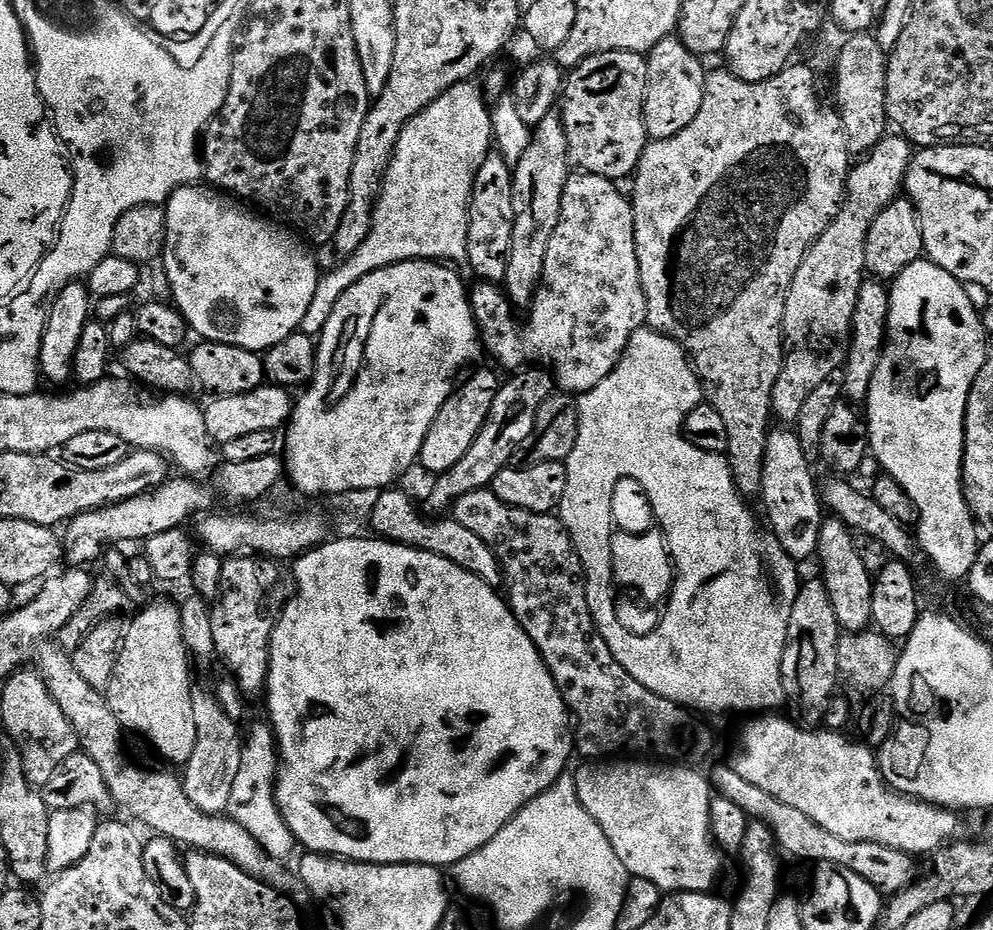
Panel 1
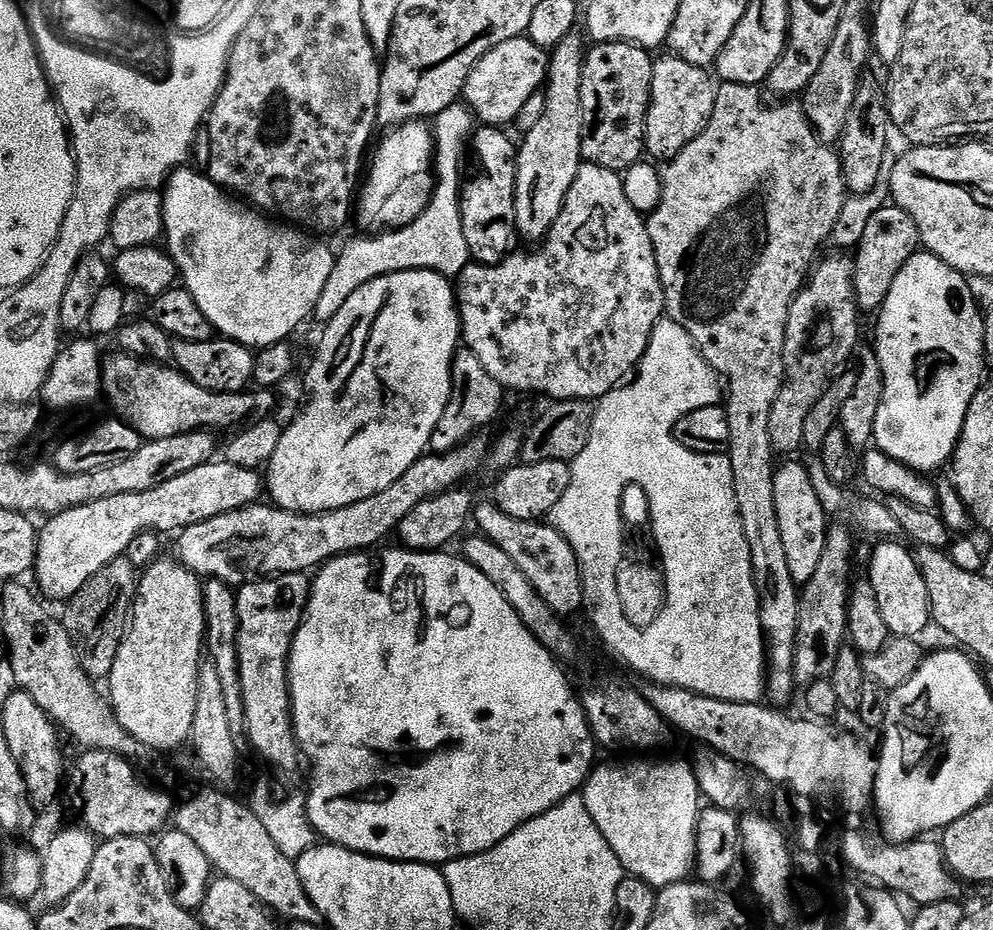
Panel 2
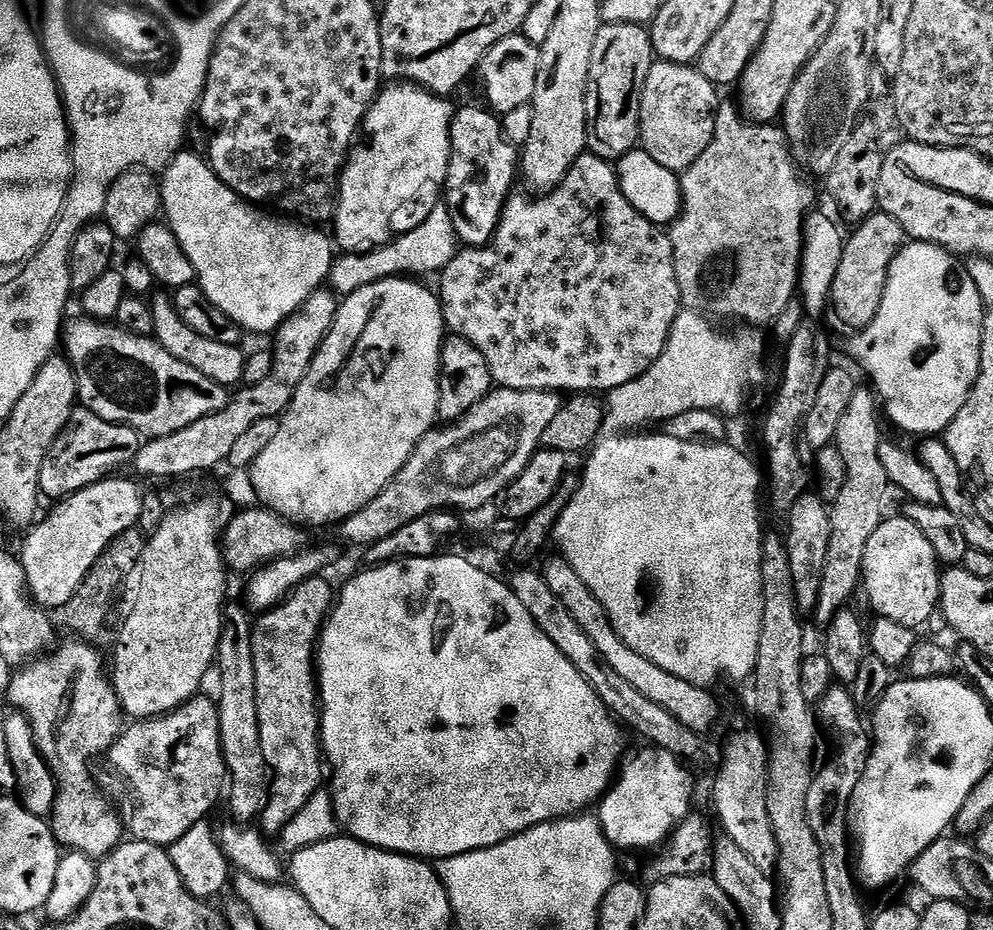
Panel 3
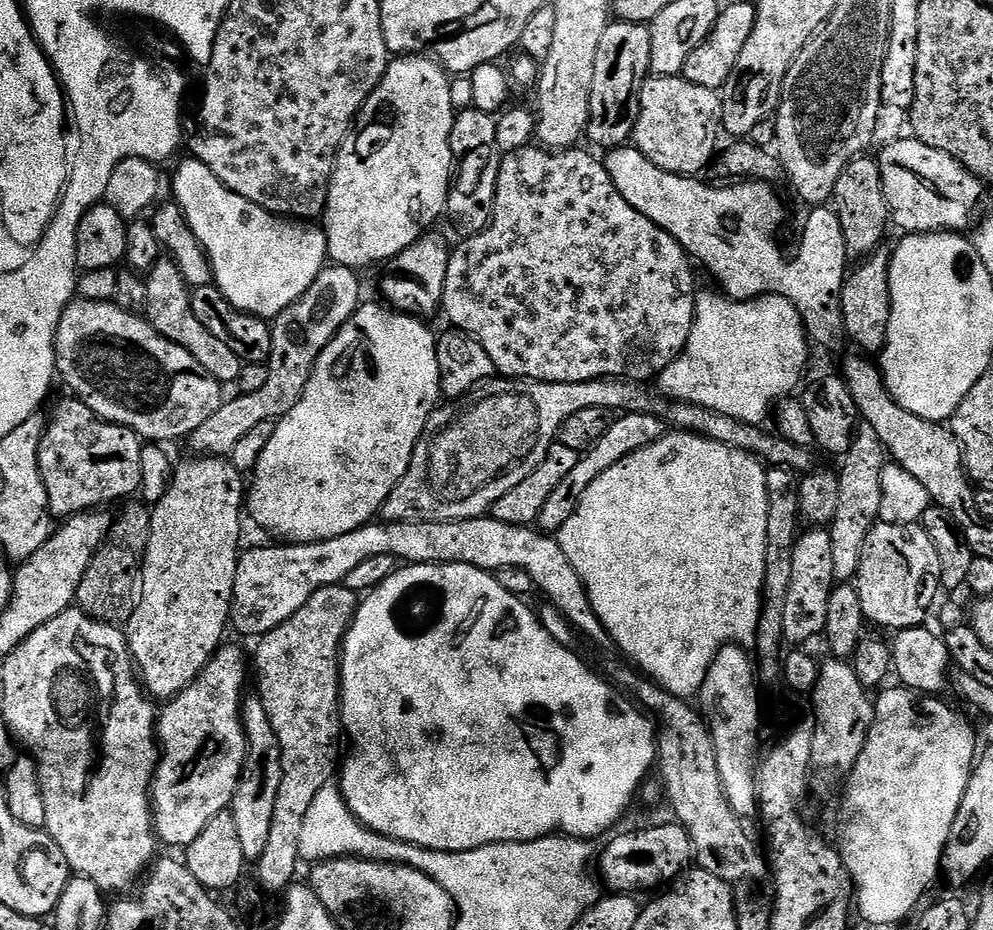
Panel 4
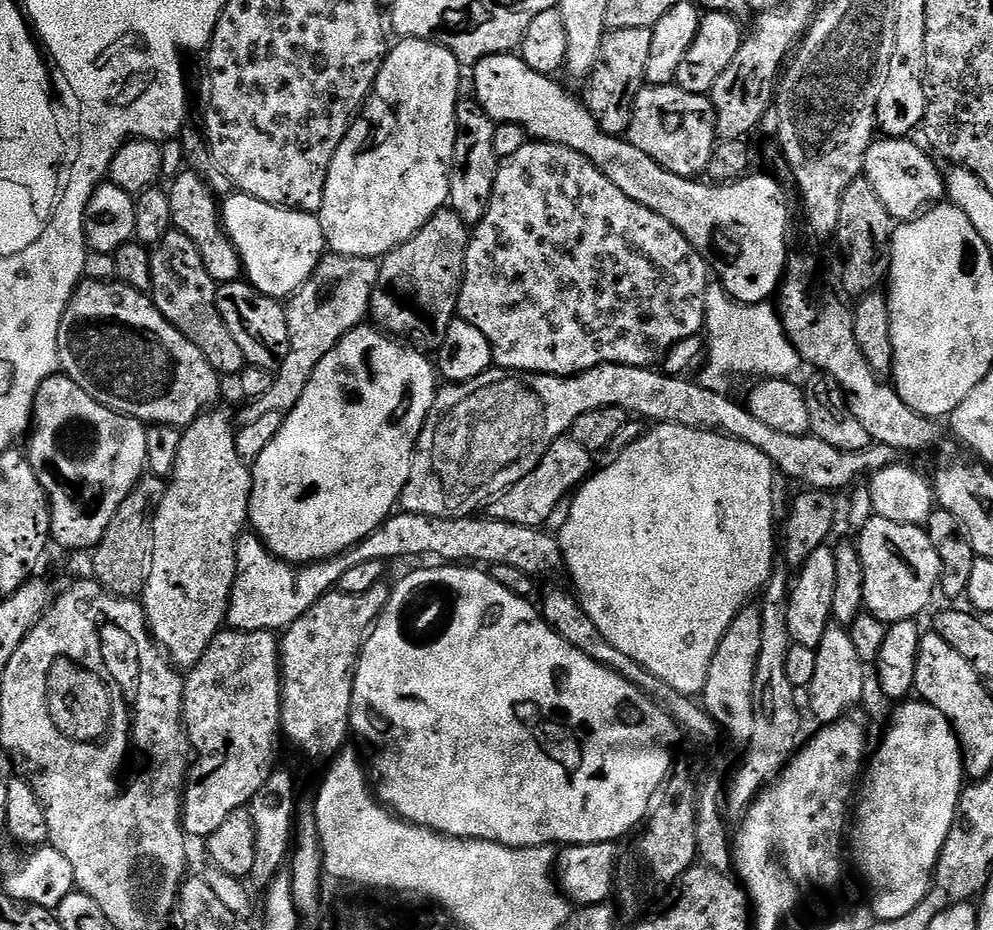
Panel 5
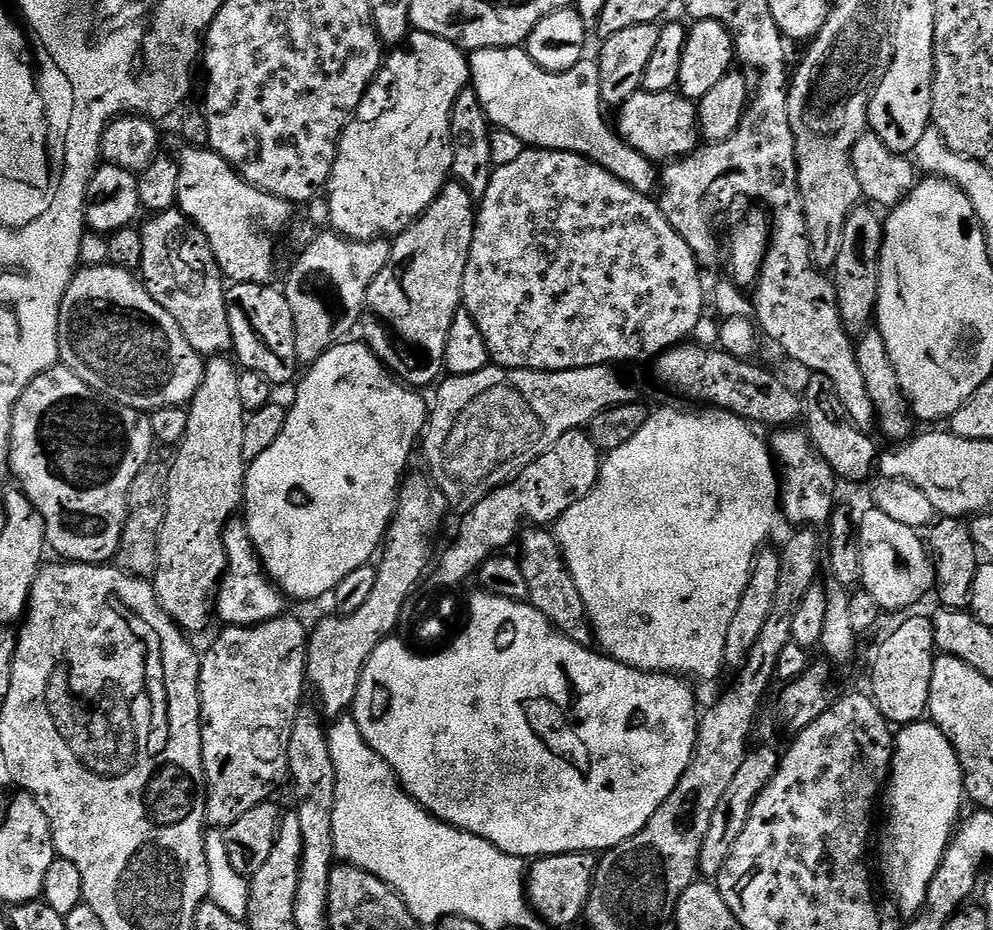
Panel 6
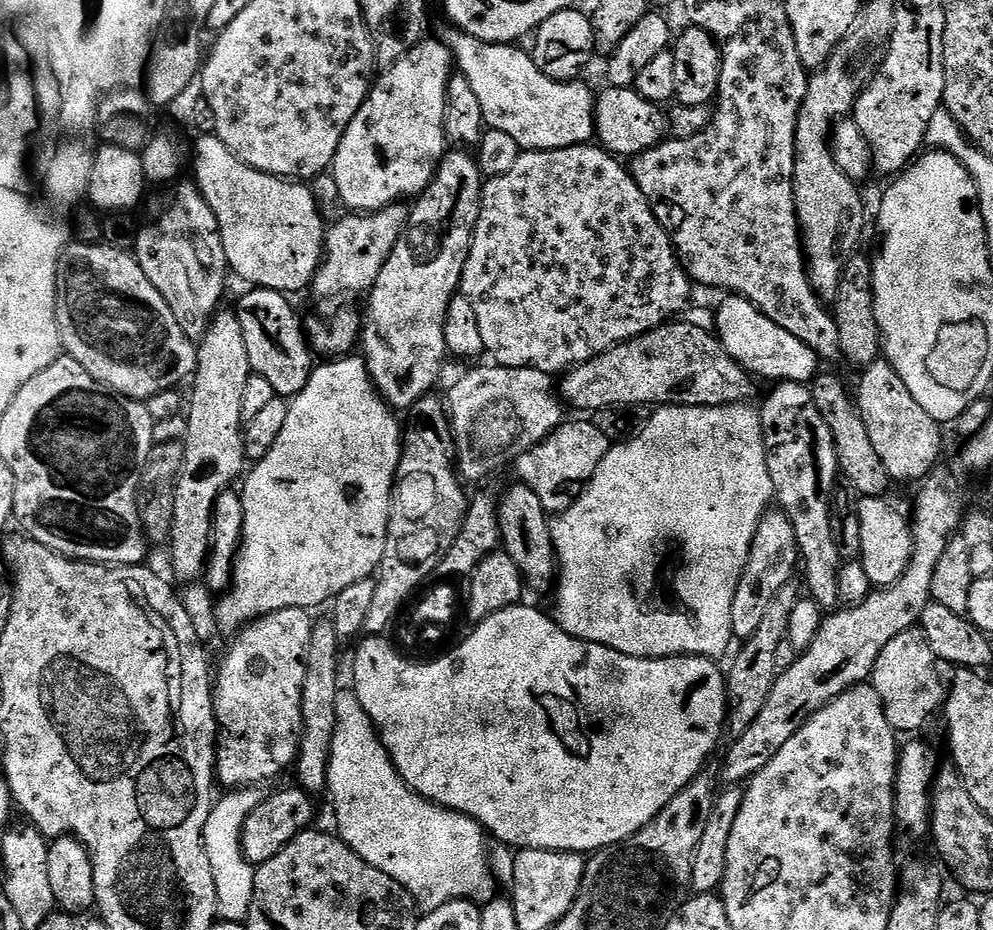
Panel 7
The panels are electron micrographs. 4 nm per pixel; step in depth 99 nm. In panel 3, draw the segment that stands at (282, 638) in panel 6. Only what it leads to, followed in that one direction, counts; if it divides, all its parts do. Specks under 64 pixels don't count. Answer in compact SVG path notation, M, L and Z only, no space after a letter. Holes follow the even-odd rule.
M197 694L187 700L181 708L154 720L132 722L123 729L114 747L107 753L106 761L128 783L128 800L132 809L126 816L126 828L131 839L170 846L190 830L190 826L201 823L204 816L216 803L221 803L222 789L228 776L228 765L224 763L224 747L220 741L220 709L215 699L207 700Z

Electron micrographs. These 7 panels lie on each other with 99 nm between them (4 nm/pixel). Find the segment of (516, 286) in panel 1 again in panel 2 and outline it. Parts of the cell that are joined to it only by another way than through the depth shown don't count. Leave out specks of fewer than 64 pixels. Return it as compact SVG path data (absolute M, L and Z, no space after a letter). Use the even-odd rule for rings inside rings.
M573 34L562 38L558 46L551 49L548 62L547 81L544 93L544 109L542 119L534 130L523 137L516 154L516 193L514 194L514 210L516 211L516 230L521 241L543 241L548 235L558 214L562 214L562 206L566 202L566 194L570 186L574 186L574 178L582 163L582 74L586 47Z

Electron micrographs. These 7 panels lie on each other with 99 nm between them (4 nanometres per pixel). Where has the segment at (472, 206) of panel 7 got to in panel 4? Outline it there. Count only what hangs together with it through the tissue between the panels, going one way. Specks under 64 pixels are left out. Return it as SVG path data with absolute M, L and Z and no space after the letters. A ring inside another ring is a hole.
M436 230L421 236L418 242L402 250L402 254L387 261L383 269L384 277L380 280L380 292L385 296L383 299L397 312L406 312L409 316L429 318L428 316L434 315L435 312L437 315L442 308L449 255L450 244L447 244Z

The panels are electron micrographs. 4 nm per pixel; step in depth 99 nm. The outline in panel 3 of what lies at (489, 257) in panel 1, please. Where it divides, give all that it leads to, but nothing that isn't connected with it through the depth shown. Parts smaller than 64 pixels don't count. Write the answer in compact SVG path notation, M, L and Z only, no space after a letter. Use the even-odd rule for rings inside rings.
M484 106L483 108L457 107L450 126L450 138L452 157L448 167L446 207L456 222L457 241L469 248L483 248L495 238L504 204L514 191L512 183L518 180L518 148L506 138L501 117Z

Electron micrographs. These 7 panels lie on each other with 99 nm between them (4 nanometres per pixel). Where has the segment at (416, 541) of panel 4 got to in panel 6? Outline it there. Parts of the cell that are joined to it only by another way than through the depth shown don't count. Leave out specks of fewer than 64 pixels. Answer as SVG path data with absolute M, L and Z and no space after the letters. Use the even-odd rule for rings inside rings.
M243 519L229 520L228 527L224 529L224 549L228 555L228 570L214 601L214 612L221 616L225 625L233 628L249 628L262 622L270 622L274 618L285 615L286 597L271 580L256 555L256 548L248 533L248 525Z

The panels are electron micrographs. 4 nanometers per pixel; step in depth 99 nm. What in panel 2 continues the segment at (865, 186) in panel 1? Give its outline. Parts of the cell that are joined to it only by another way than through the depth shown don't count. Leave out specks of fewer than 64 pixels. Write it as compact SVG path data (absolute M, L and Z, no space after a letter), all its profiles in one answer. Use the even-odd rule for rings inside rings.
M832 256L811 269L810 275L801 288L800 293L792 299L790 314L786 322L786 334L784 335L784 381L778 390L778 398L774 398L774 410L770 410L770 442L773 453L788 458L796 451L801 451L804 439L802 433L806 427L806 418L810 410L822 398L822 394L828 391L832 375L847 362L860 340L860 320L856 307L856 295L852 286L853 261L844 256Z

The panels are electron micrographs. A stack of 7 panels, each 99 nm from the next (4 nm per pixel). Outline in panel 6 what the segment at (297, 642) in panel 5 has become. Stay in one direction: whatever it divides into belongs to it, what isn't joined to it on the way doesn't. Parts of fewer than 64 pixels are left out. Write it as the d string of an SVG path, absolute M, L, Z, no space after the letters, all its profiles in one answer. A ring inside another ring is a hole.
M427 475L411 476L401 483L396 515L388 525L386 543L379 557L380 564L378 560L378 582L374 582L370 598L366 598L366 602L356 612L326 617L317 628L311 629L308 637L307 683L316 687L316 696L321 704L319 707L325 717L339 718L351 709L358 694L365 662L383 640L395 633L392 631L404 612L408 595L415 590L424 571L425 576L429 571L432 535L440 528L446 504Z

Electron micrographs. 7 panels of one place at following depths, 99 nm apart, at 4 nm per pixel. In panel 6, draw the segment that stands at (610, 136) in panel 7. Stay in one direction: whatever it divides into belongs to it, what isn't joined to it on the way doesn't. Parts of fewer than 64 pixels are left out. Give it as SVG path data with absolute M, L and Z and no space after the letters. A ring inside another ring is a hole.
M673 90L671 92L646 92L638 91L635 92L632 97L626 101L626 103L619 105L618 112L620 112L620 128L618 124L618 135L624 139L634 150L641 152L647 160L653 162L671 162L673 160L680 159L681 156L689 156L690 153L697 148L701 143L702 137L700 135L700 122L698 119L698 108L693 101L686 99L684 96L680 95L679 91Z

